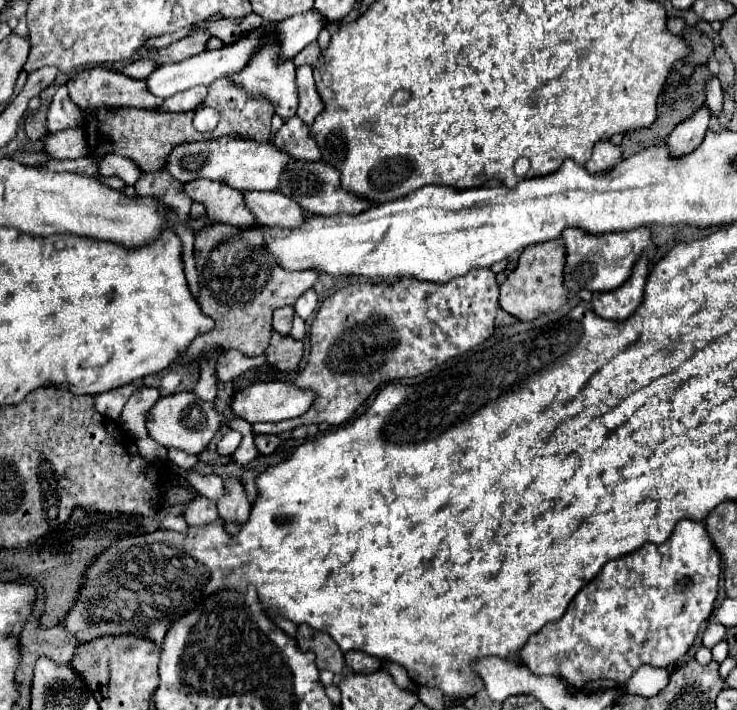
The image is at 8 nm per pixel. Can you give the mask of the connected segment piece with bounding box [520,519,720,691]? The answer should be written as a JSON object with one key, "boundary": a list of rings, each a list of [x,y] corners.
{"boundary":[[[682,519],[664,545],[646,543],[638,551],[606,563],[594,581],[578,591],[560,621],[544,625],[528,639],[520,659],[534,675],[560,677],[578,691],[622,687],[642,665],[670,669],[688,653],[702,623],[710,617],[718,595],[718,581],[720,555],[714,549],[704,523]]]}

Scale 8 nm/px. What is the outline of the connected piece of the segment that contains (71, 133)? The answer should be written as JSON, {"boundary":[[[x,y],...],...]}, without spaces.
{"boundary":[[[64,129],[58,133],[50,133],[46,137],[44,149],[54,159],[78,159],[88,155],[88,139],[86,131],[76,129]]]}

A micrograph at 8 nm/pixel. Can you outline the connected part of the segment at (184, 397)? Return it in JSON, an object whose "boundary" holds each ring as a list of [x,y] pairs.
{"boundary":[[[174,393],[168,397],[160,397],[156,401],[156,405],[146,413],[146,429],[148,435],[162,447],[166,449],[180,449],[184,453],[190,455],[198,455],[200,451],[204,451],[204,447],[210,443],[210,439],[214,437],[216,429],[228,423],[234,431],[240,431],[244,435],[244,441],[252,443],[252,425],[248,421],[240,421],[238,417],[230,417],[230,419],[222,419],[214,405],[198,399],[194,393]]]}

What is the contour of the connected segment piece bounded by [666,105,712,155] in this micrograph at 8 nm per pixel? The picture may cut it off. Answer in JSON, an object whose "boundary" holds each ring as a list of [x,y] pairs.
{"boundary":[[[704,105],[698,111],[694,111],[688,119],[678,123],[676,129],[666,139],[668,145],[672,147],[672,153],[682,155],[682,153],[688,153],[690,149],[694,149],[702,141],[706,129],[710,127],[710,119],[712,119],[710,109]]]}

